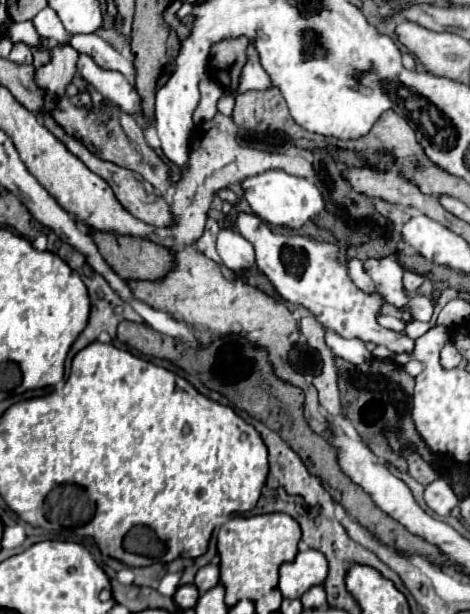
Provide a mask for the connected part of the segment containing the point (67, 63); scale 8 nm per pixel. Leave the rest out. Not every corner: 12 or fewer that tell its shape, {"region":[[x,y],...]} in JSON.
{"region":[[57,44],[49,64],[37,68],[35,80],[63,96],[77,74],[79,52]]}

